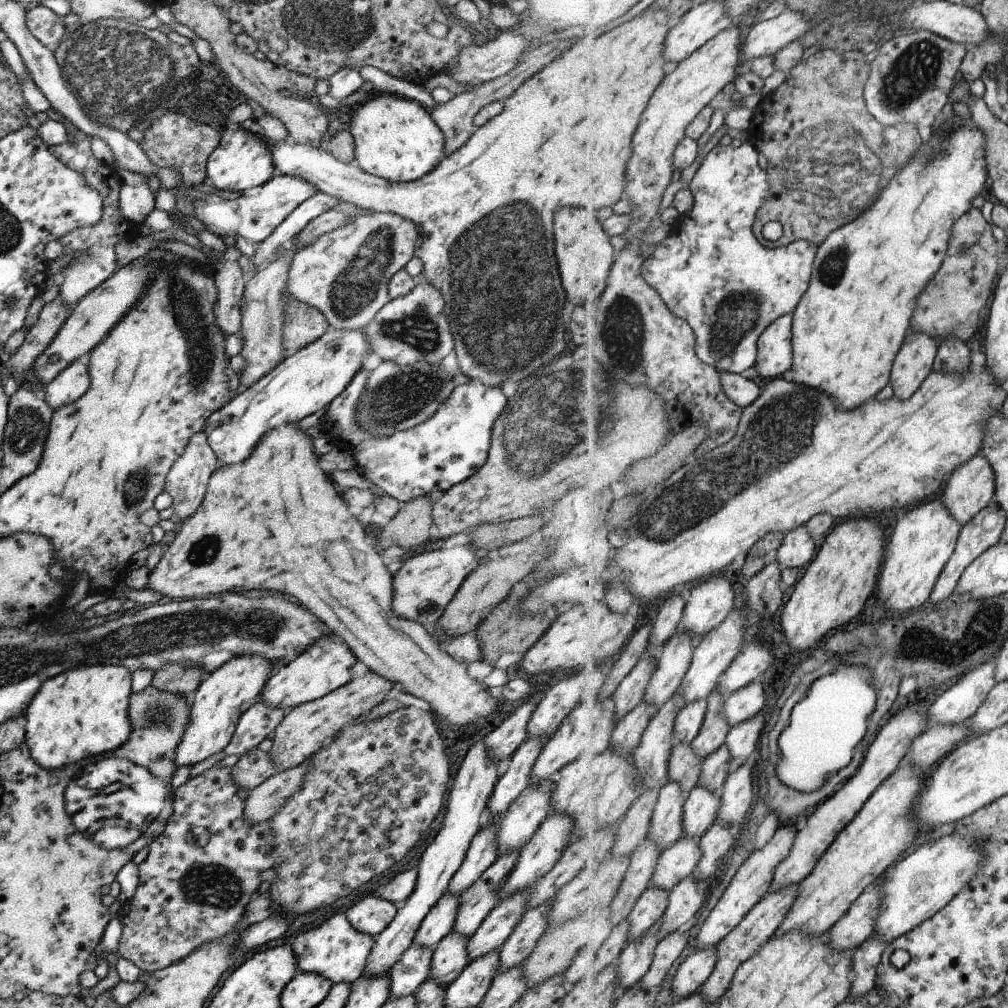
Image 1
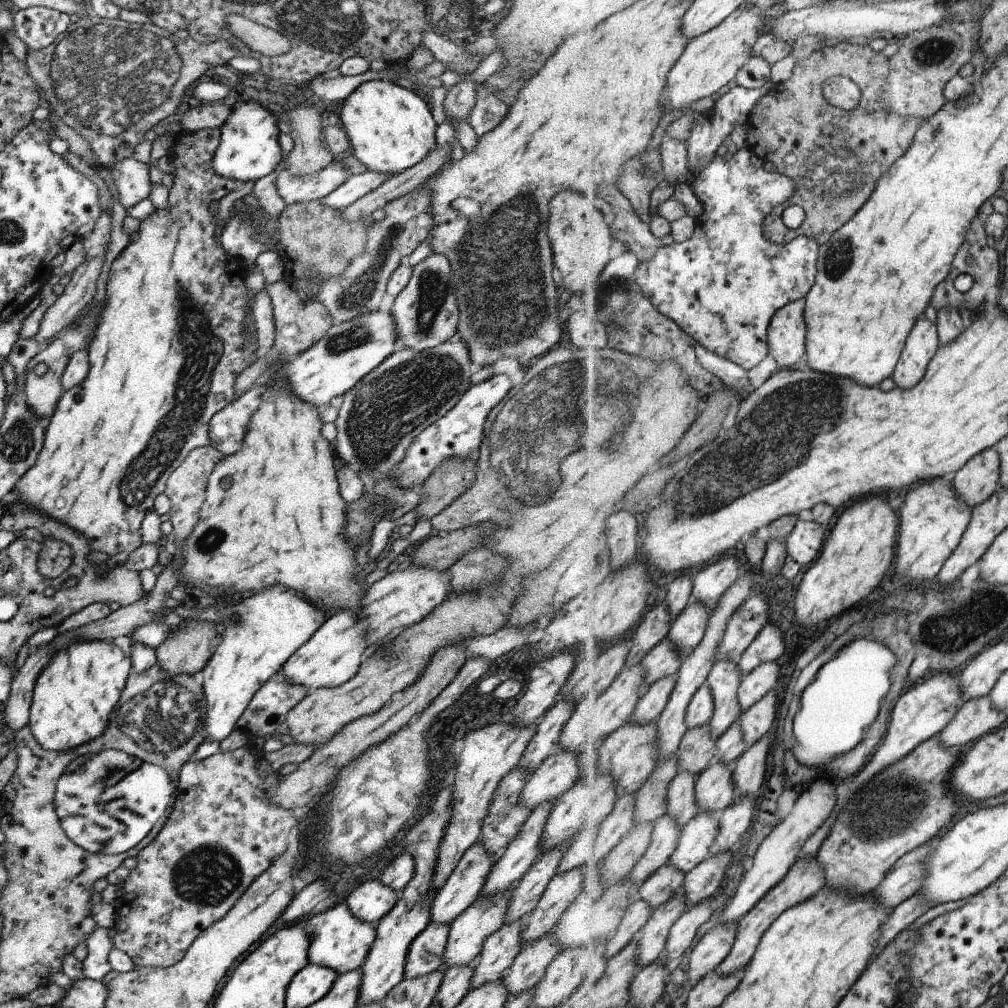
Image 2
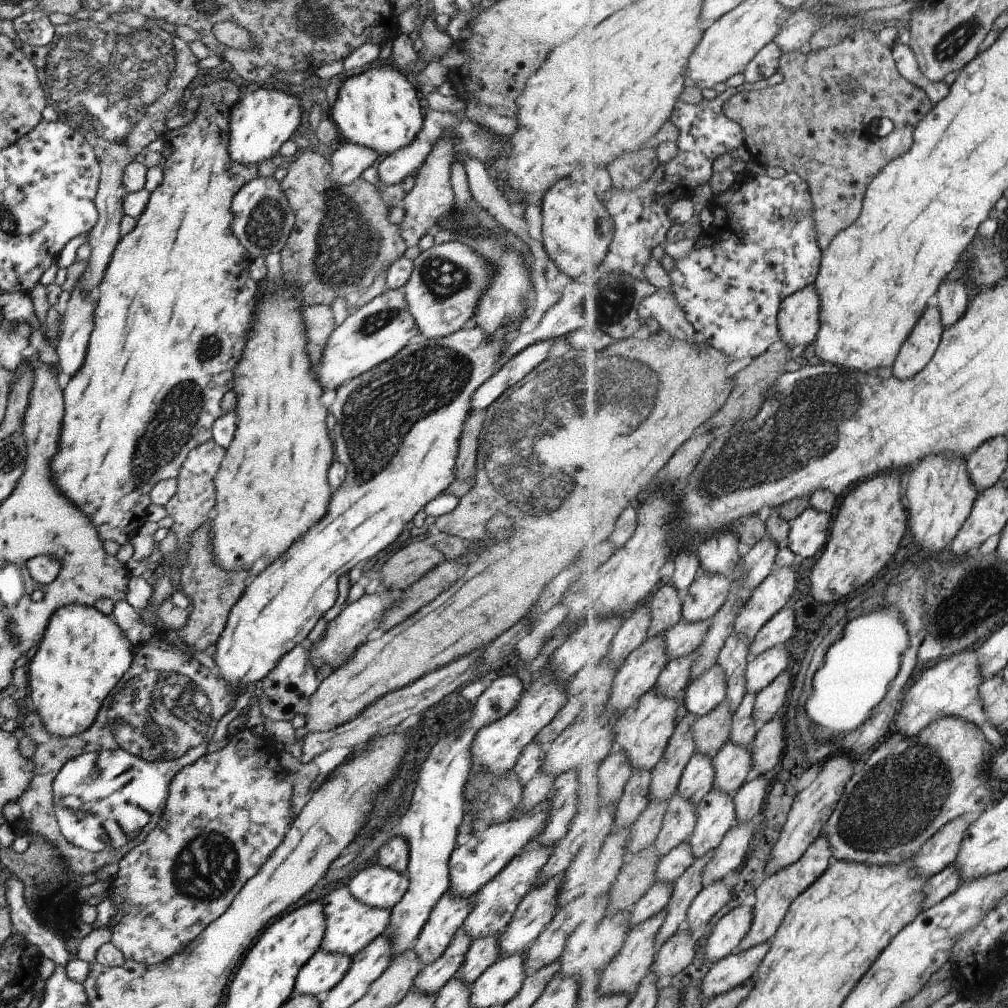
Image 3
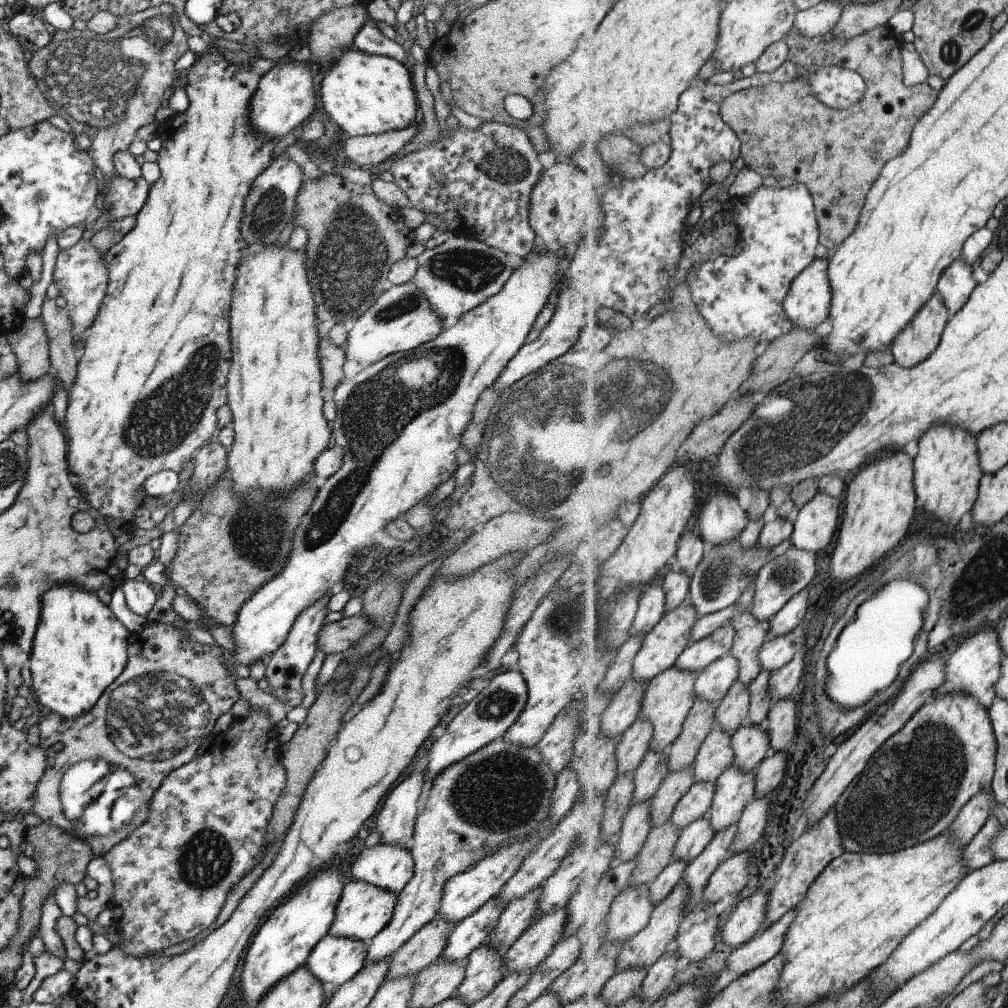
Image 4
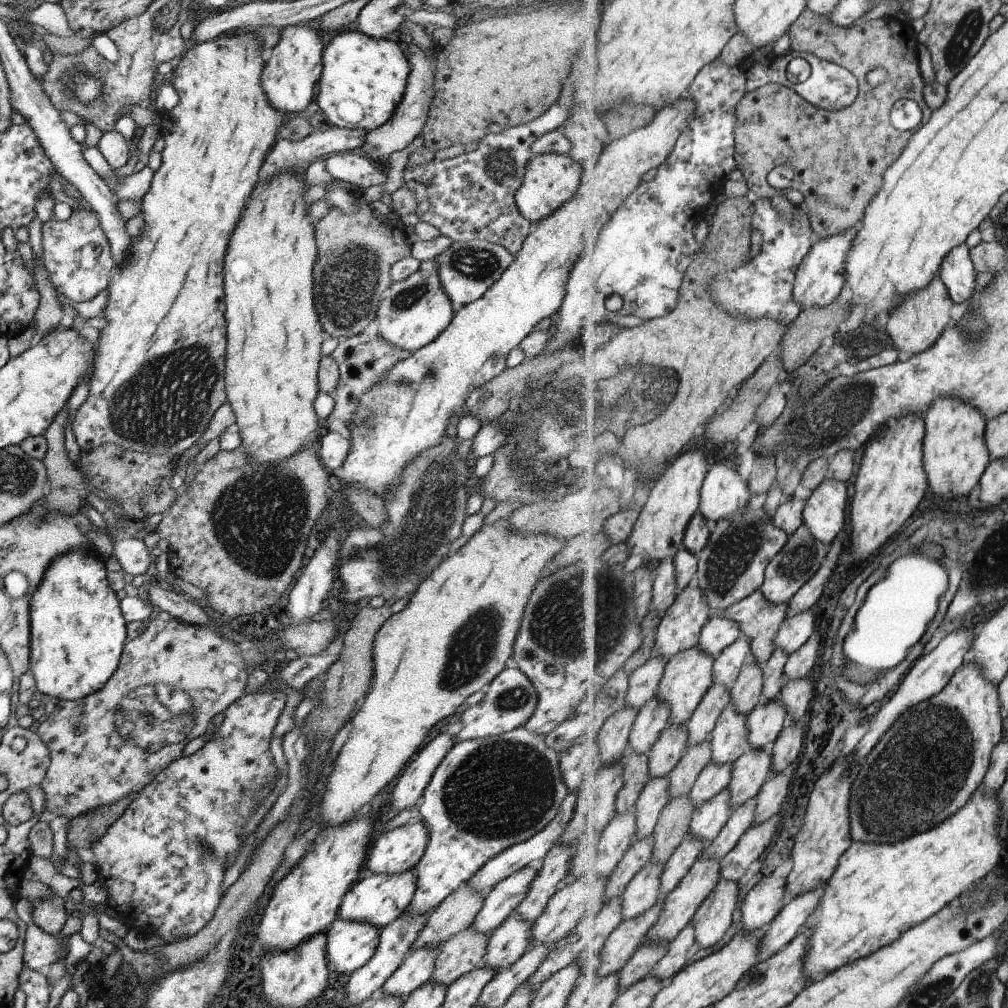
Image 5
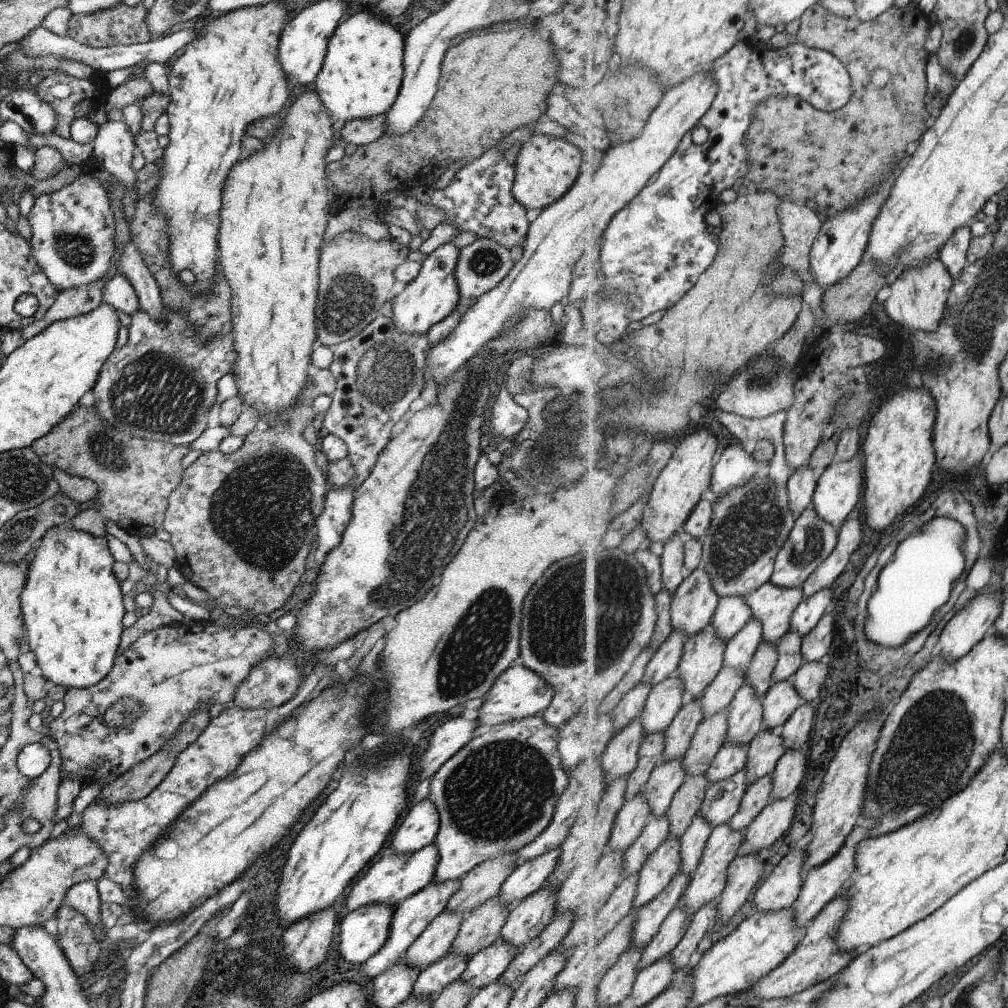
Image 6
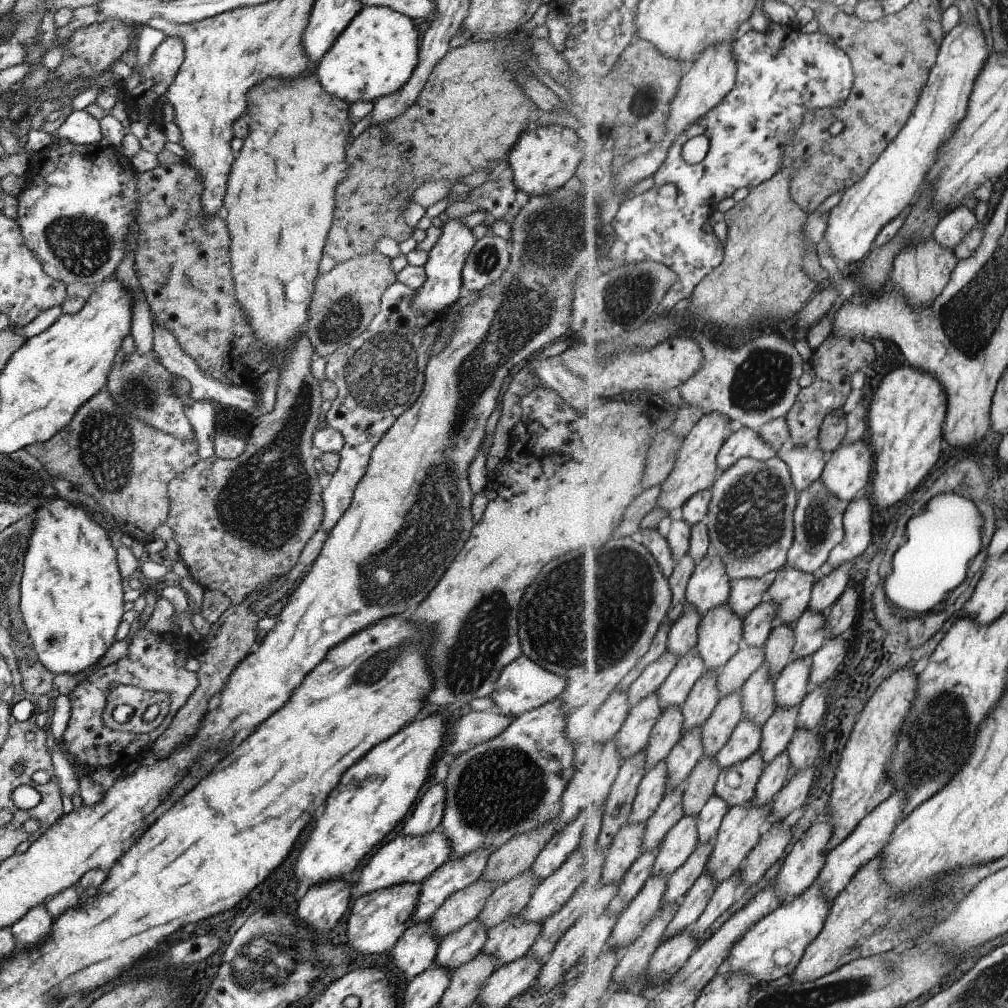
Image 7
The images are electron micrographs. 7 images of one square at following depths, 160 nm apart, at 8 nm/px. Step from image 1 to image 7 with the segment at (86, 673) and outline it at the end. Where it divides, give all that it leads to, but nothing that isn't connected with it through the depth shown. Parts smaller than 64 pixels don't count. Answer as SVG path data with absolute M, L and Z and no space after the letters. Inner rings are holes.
M59 497L39 506L32 518L31 534L24 552L18 606L38 662L54 676L87 672L115 641L115 632L127 608L123 602L119 564L107 532L79 506Z

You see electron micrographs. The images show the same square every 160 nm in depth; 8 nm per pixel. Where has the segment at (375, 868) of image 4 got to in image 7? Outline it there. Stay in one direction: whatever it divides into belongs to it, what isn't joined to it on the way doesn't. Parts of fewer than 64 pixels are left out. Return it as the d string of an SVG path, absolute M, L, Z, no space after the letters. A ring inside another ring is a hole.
M443 782L430 785L416 801L409 818L405 818L401 836L423 836L433 832L440 826L443 816L443 800L445 800L445 786Z

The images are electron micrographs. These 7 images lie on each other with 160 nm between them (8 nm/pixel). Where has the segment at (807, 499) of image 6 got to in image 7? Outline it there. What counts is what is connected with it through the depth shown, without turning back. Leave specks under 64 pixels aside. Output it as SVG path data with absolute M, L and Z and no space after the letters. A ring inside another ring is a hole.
M819 441L805 446L789 444L778 452L778 456L789 466L798 495L822 478L829 460L829 455L821 450Z

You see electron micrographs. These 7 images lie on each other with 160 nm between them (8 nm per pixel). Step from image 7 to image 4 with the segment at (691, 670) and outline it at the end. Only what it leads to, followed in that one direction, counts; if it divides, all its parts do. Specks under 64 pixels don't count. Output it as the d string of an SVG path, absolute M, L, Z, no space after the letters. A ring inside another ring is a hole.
M641 716L622 734L616 755L618 758L618 776L635 772L643 762L647 751L651 749L654 726L649 719Z

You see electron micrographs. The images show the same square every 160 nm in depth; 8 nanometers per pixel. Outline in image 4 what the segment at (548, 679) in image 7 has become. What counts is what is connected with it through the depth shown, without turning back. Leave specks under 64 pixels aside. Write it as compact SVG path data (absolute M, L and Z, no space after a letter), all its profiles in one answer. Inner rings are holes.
M506 670L499 672L499 674L485 682L472 700L466 703L463 708L456 708L457 714L452 717L452 720L446 722L444 734L438 739L432 738L426 744L426 746L429 746L429 750L425 752L424 782L434 779L436 774L440 773L444 768L461 760L464 756L475 752L478 748L485 746L489 741L498 739L499 737L503 738L505 731L517 720L517 717L523 710L526 703L527 691L525 681L519 671Z

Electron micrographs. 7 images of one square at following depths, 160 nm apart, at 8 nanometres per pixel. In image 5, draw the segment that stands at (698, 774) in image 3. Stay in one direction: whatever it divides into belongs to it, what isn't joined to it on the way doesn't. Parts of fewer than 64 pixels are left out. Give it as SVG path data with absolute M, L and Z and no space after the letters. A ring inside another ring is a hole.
M733 703L725 708L711 735L713 764L734 764L751 749L749 742L748 716L737 712Z

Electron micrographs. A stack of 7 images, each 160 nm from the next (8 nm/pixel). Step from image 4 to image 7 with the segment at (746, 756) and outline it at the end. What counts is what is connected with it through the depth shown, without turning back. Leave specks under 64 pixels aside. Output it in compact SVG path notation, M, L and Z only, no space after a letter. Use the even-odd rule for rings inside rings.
M813 655L807 658L795 659L777 678L775 682L776 708L779 708L779 706L793 708L793 706L801 707L803 705L803 700L807 698L812 690L809 684L811 664L813 664Z

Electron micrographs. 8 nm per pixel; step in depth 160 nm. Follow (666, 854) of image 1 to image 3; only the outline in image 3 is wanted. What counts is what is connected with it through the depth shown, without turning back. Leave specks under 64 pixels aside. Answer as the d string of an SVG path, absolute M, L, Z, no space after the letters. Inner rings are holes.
M712 789L698 804L698 823L690 836L696 858L716 848L737 824L735 795Z

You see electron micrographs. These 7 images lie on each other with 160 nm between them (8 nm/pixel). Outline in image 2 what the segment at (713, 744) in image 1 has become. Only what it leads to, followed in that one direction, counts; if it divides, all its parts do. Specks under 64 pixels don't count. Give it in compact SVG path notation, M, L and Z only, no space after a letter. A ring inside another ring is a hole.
M731 659L717 661L708 676L708 685L714 696L716 711L710 720L712 735L719 740L733 723L742 716L743 710L738 699L738 688L744 676L742 670Z

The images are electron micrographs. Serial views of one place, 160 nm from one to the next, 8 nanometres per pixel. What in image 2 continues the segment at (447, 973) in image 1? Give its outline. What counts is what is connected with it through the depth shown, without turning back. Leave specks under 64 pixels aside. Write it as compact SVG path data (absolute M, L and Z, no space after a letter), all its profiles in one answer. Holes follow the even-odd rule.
M511 889L496 892L488 897L477 897L459 916L450 922L443 963L449 967L474 963L481 950L482 942L504 923L506 908L510 901L510 892Z

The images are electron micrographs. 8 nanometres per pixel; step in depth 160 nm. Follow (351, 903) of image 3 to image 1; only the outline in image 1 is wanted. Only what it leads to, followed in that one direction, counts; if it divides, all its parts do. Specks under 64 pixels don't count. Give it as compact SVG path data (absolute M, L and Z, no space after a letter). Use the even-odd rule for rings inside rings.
M337 913L319 926L298 934L290 945L298 958L297 972L313 971L329 979L332 984L338 982L351 984L364 972L367 955L373 944L372 937L354 929L343 913Z

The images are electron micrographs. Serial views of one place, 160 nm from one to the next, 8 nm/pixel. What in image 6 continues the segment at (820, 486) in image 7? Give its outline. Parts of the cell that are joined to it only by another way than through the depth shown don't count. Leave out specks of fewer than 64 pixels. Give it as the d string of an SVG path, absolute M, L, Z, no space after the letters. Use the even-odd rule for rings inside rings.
M813 504L796 520L795 527L789 536L788 543L781 548L776 559L776 571L771 582L781 588L799 588L804 586L809 576L829 558L838 544L839 530L825 522Z

